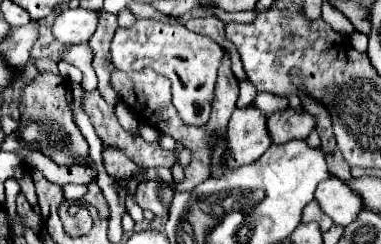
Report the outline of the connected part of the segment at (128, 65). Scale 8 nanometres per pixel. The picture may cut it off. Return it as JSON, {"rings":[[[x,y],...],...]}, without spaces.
{"rings":[[[140,19],[132,27],[124,27],[124,29],[120,27],[116,31],[112,45],[110,45],[110,55],[112,55],[114,67],[120,71],[140,71],[144,67],[150,67],[150,69],[158,71],[160,75],[168,77],[172,81],[172,103],[178,109],[178,113],[186,125],[200,127],[208,121],[210,103],[214,99],[216,73],[218,73],[218,65],[220,65],[220,57],[222,57],[222,47],[216,41],[212,41],[204,35],[192,33],[184,25],[166,25],[156,19]]]}

